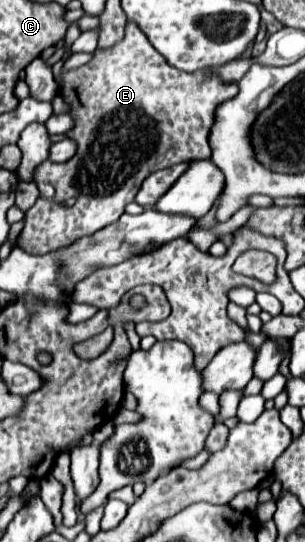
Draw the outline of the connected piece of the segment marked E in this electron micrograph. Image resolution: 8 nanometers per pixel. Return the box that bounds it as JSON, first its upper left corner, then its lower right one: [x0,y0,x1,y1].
[19,23,239,253]

